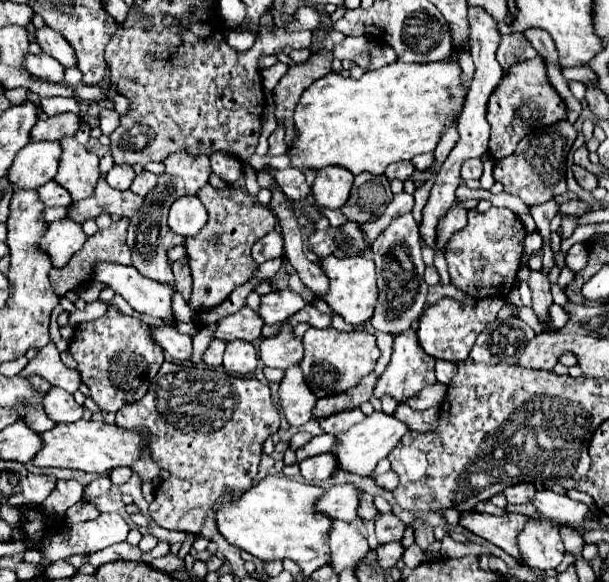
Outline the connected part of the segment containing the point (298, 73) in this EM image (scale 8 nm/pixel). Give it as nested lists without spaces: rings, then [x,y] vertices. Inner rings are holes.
[[[315,50],[305,62],[301,64],[291,64],[289,70],[283,74],[279,84],[273,90],[275,104],[277,104],[277,120],[285,126],[287,132],[287,142],[293,140],[293,108],[297,106],[297,100],[301,92],[319,80],[321,76],[329,74],[331,68],[331,52],[329,50]]]

